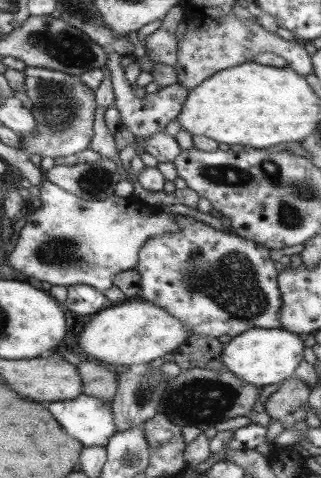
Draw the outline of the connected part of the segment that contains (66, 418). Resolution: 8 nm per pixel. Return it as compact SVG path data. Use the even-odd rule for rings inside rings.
M81 394L73 400L51 402L47 408L55 412L55 420L67 428L67 434L75 436L85 448L104 447L115 433L110 401Z

